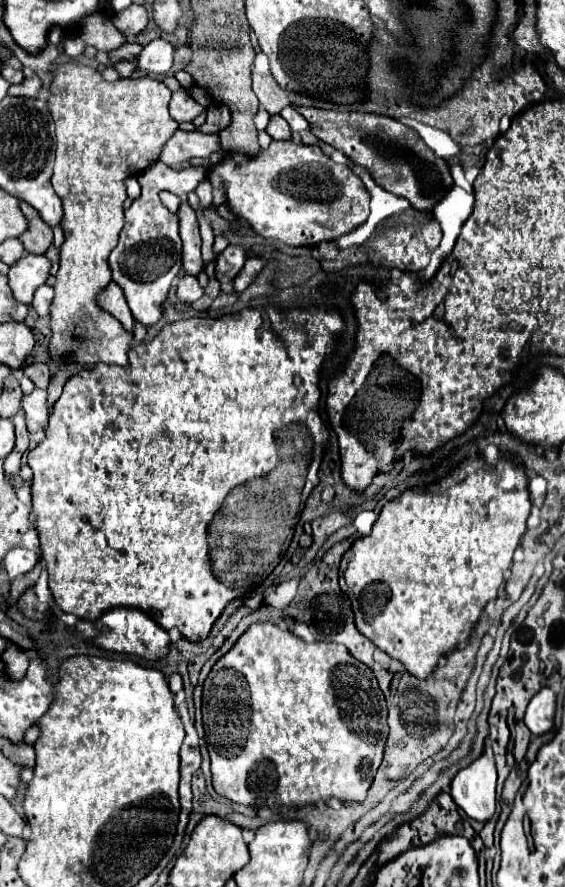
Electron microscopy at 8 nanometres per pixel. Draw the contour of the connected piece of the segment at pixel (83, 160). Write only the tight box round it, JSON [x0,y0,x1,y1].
[47,61,177,365]

